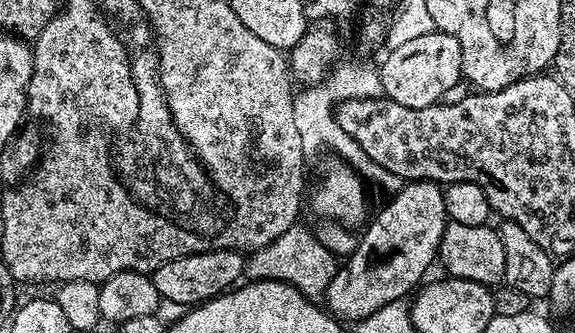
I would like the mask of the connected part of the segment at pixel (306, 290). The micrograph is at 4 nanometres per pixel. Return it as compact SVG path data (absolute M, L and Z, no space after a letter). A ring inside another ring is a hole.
M297 226L286 230L286 234L278 234L274 242L251 253L246 260L246 276L249 281L281 280L316 302L330 286L337 267L335 254L310 229Z

